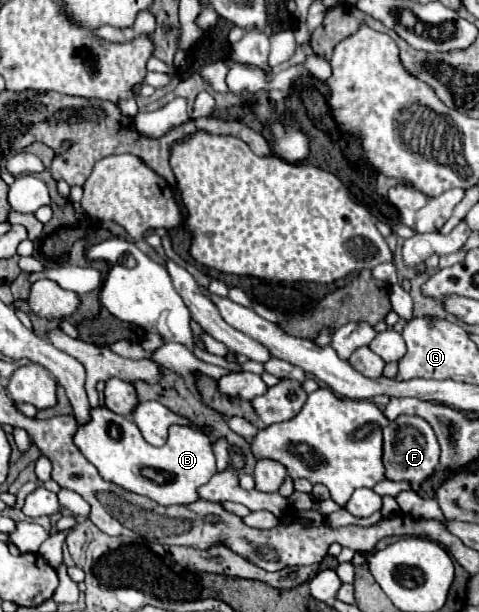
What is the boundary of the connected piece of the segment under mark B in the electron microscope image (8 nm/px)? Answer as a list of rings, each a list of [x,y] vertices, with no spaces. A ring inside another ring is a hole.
[[[99,407],[91,411],[91,421],[77,429],[73,441],[79,451],[97,467],[105,481],[115,483],[131,493],[149,497],[159,505],[195,503],[199,499],[197,489],[217,473],[211,437],[189,425],[171,425],[167,443],[163,447],[153,447],[143,439],[139,427],[131,419],[111,413],[107,407]],[[143,469],[161,473],[161,483],[145,477]]]

